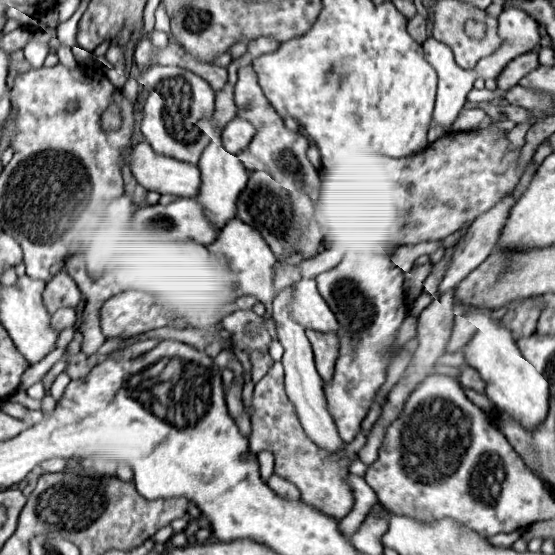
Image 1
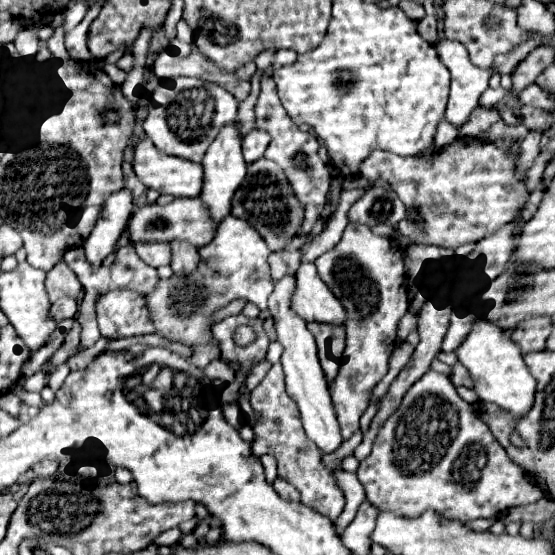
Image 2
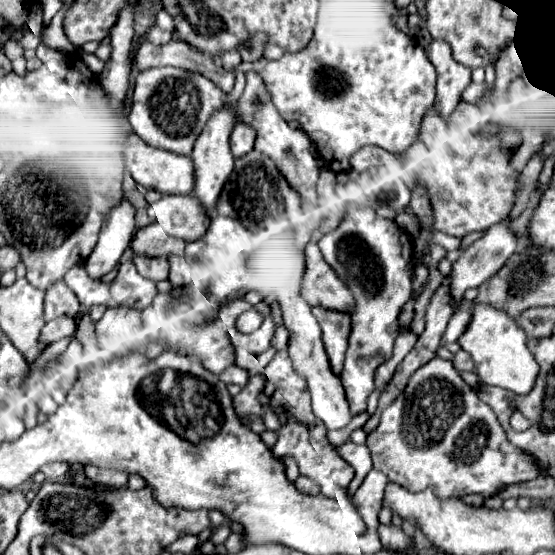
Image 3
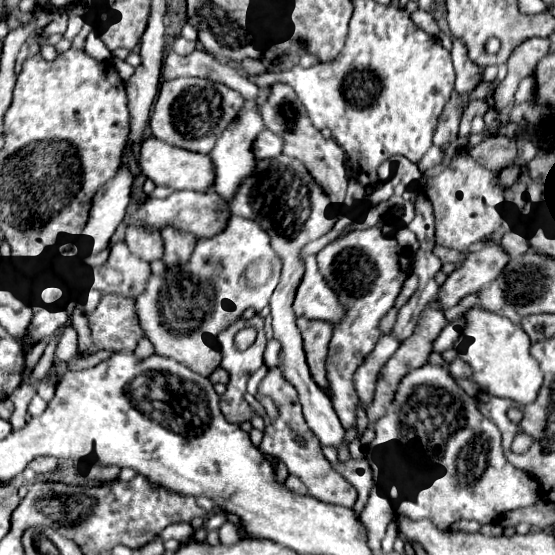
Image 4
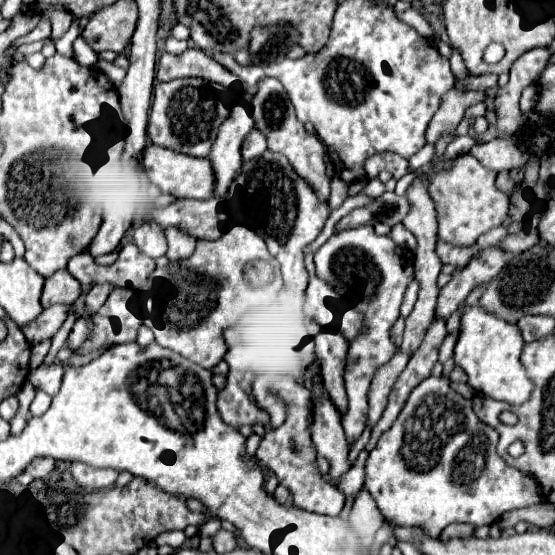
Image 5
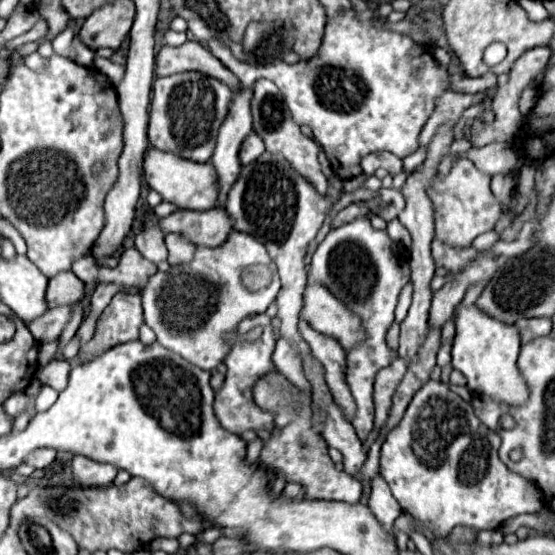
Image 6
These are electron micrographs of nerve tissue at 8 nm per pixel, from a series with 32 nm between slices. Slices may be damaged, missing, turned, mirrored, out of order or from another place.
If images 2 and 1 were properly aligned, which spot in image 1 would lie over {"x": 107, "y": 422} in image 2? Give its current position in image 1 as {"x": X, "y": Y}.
{"x": 111, "y": 421}

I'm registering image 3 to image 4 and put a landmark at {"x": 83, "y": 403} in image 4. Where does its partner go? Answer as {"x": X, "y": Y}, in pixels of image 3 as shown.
{"x": 96, "y": 404}

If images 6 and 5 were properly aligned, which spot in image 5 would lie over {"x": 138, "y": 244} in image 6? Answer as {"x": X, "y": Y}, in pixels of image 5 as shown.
{"x": 137, "y": 238}

